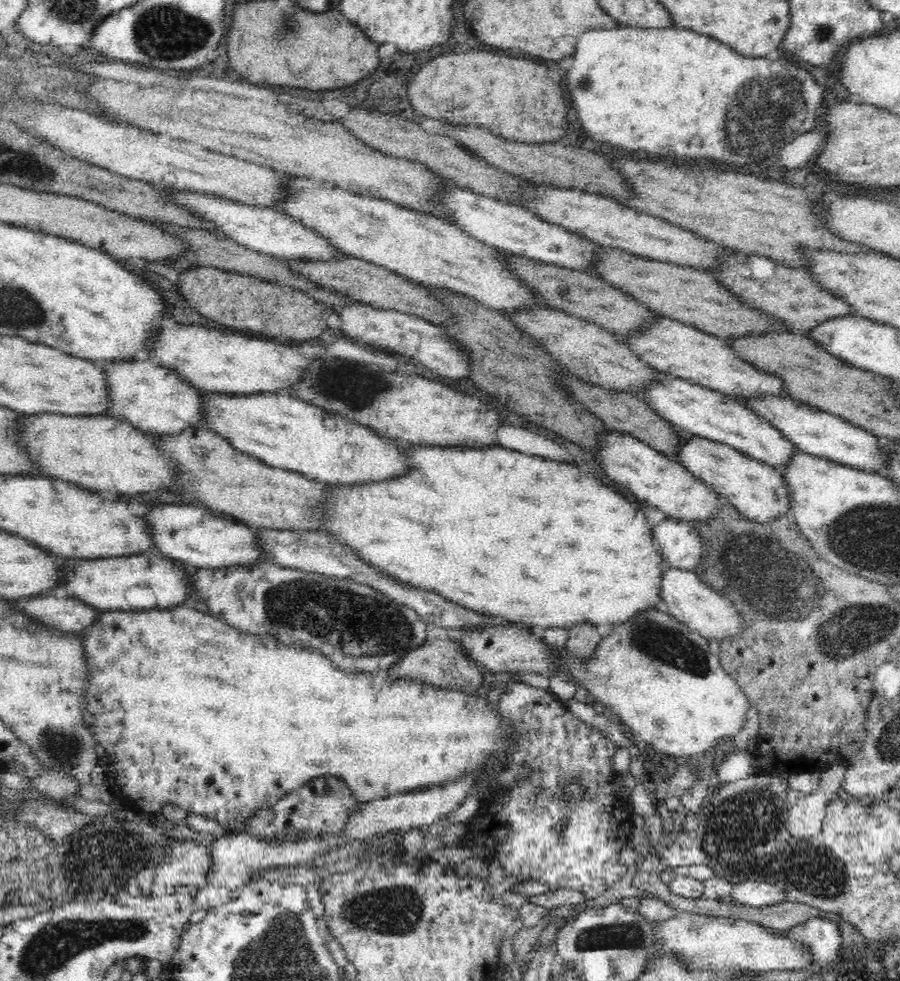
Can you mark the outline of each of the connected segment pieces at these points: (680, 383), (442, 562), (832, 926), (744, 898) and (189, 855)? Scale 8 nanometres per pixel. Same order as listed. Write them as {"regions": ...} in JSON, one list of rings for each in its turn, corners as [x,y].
{"regions":[[[[665,376],[662,383],[652,384],[644,394],[638,394],[640,399],[650,404],[650,407],[666,417],[678,428],[686,431],[689,436],[704,437],[714,442],[729,444],[756,460],[766,461],[778,469],[792,466],[798,447],[790,437],[782,433],[770,419],[758,415],[750,405],[740,403],[731,395],[691,383],[680,378]]],[[[500,445],[484,448],[450,447],[450,446],[414,446],[408,450],[410,467],[412,472],[406,476],[398,476],[394,480],[384,482],[366,482],[366,484],[354,484],[353,486],[332,485],[330,502],[328,502],[328,522],[326,528],[320,530],[338,537],[342,543],[346,543],[362,555],[366,561],[376,565],[380,571],[388,573],[397,580],[410,580],[410,585],[416,584],[422,588],[434,588],[442,596],[450,596],[456,604],[466,604],[467,608],[478,608],[478,613],[489,617],[500,618],[508,622],[523,624],[524,626],[537,628],[543,631],[550,628],[564,630],[574,629],[584,622],[594,624],[594,627],[606,630],[612,628],[612,624],[624,624],[634,620],[640,614],[646,615],[651,611],[660,610],[660,604],[665,604],[662,598],[662,582],[664,582],[664,554],[660,552],[662,546],[654,540],[654,530],[646,522],[642,514],[642,506],[633,499],[620,492],[612,490],[591,476],[580,476],[576,465],[558,462],[530,453],[518,452]]],[[[820,917],[798,924],[786,933],[794,939],[800,939],[802,943],[808,943],[814,953],[814,962],[821,964],[835,961],[843,941],[840,925]]],[[[750,881],[733,886],[729,900],[751,907],[769,907],[786,901],[784,889],[777,884]]],[[[192,839],[172,842],[170,844],[172,852],[165,856],[163,866],[155,870],[155,883],[151,889],[152,896],[164,896],[174,893],[178,886],[198,886],[204,888],[210,885],[210,871],[213,870],[212,847],[198,844]]]]}

